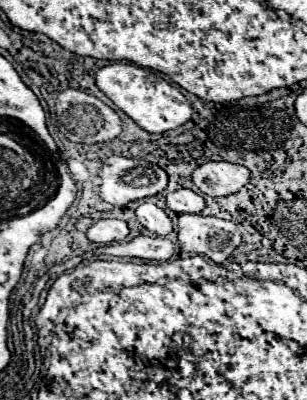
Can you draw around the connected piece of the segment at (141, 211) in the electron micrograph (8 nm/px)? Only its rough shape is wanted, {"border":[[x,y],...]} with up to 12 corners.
{"border":[[151,202],[139,204],[137,218],[149,232],[173,230],[167,212]]}

